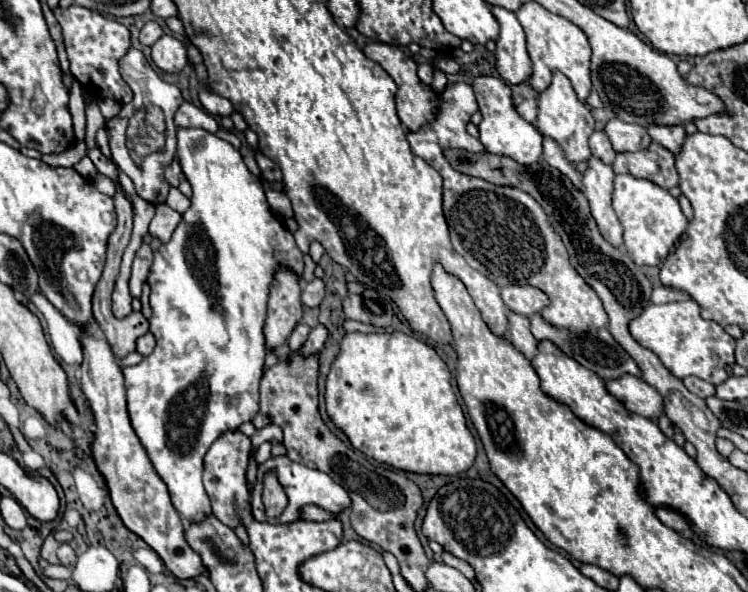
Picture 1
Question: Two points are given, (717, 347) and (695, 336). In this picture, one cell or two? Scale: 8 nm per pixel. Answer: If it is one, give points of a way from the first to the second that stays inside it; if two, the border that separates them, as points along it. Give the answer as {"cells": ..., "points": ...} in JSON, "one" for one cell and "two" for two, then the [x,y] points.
{"cells":"one","points":[[713,345],[702,345]]}

